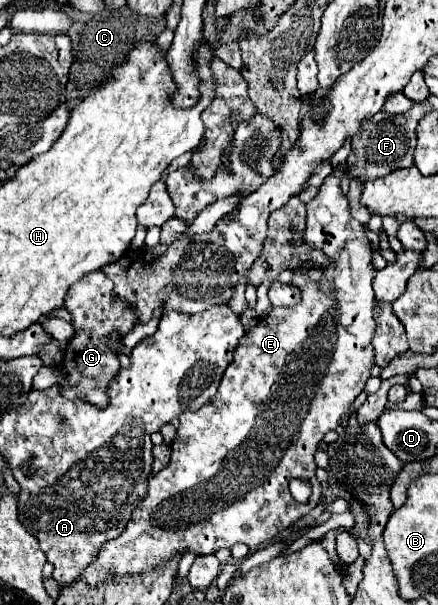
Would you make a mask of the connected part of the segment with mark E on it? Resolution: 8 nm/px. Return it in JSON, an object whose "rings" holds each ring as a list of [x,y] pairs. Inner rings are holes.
{"rings":[[[341,164],[339,170],[333,170],[333,174],[331,174],[331,176],[323,182],[323,186],[319,188],[319,194],[307,204],[307,230],[305,230],[305,240],[307,240],[307,244],[311,244],[311,246],[315,246],[315,248],[321,248],[321,250],[329,256],[329,260],[331,260],[329,268],[323,270],[323,272],[325,272],[323,280],[321,280],[321,282],[311,282],[309,278],[303,276],[303,272],[307,272],[309,268],[297,268],[297,270],[295,270],[295,276],[293,276],[293,286],[301,288],[301,292],[303,292],[301,304],[291,306],[291,308],[273,308],[271,314],[259,318],[259,324],[257,324],[255,328],[251,328],[251,330],[241,338],[241,342],[239,342],[239,346],[237,346],[237,350],[235,350],[235,360],[227,366],[227,370],[225,370],[225,374],[223,374],[223,378],[221,378],[221,384],[219,384],[217,394],[215,394],[207,404],[203,404],[199,410],[195,410],[195,412],[185,410],[185,412],[179,416],[181,424],[179,424],[177,434],[175,434],[175,440],[173,440],[173,444],[171,444],[173,454],[171,454],[169,466],[167,466],[163,472],[159,472],[157,476],[149,478],[149,496],[133,510],[131,520],[129,520],[129,524],[127,524],[127,530],[125,530],[119,538],[107,542],[107,544],[103,546],[103,550],[99,552],[99,558],[97,558],[89,568],[85,568],[83,580],[85,580],[87,584],[95,586],[97,582],[107,580],[107,576],[113,574],[113,572],[115,572],[115,574],[127,574],[127,572],[129,572],[129,574],[139,574],[139,572],[147,572],[147,570],[157,568],[159,564],[163,564],[163,560],[169,560],[171,556],[183,554],[183,552],[187,552],[187,550],[193,550],[193,552],[197,552],[199,556],[203,556],[203,554],[215,554],[219,548],[231,548],[233,544],[243,542],[243,544],[249,546],[251,552],[255,552],[255,550],[259,550],[261,546],[265,546],[267,542],[277,540],[291,524],[295,524],[299,518],[303,518],[307,512],[311,512],[311,510],[317,506],[317,502],[319,502],[319,498],[321,498],[321,484],[319,484],[319,480],[315,478],[315,468],[317,468],[317,464],[315,464],[315,460],[313,460],[313,454],[315,454],[315,450],[317,450],[317,444],[323,440],[325,432],[335,430],[337,424],[339,424],[339,420],[341,420],[341,416],[343,416],[345,412],[351,410],[351,402],[363,392],[365,382],[369,380],[369,370],[373,368],[373,348],[371,348],[371,338],[373,338],[373,334],[375,334],[375,320],[373,320],[375,296],[373,296],[373,288],[371,288],[371,282],[373,282],[373,276],[375,276],[375,270],[371,268],[371,256],[373,256],[373,252],[369,250],[369,240],[367,240],[367,236],[365,236],[365,232],[363,232],[363,224],[357,222],[357,220],[349,214],[349,202],[347,202],[347,198],[341,194],[339,180],[341,180],[341,174],[343,174],[343,172],[347,172],[345,164]],[[293,478],[307,480],[309,486],[311,486],[311,496],[309,496],[309,500],[307,500],[305,504],[297,502],[297,500],[291,496],[289,482],[291,482]]]}

